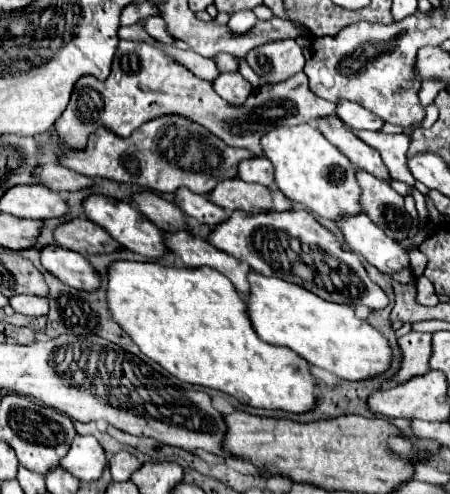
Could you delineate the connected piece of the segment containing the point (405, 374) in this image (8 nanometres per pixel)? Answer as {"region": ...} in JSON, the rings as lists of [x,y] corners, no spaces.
{"region":[[[411,331],[397,339],[401,349],[401,367],[391,379],[391,383],[403,383],[415,375],[423,375],[429,369],[431,355],[431,335]]]}

